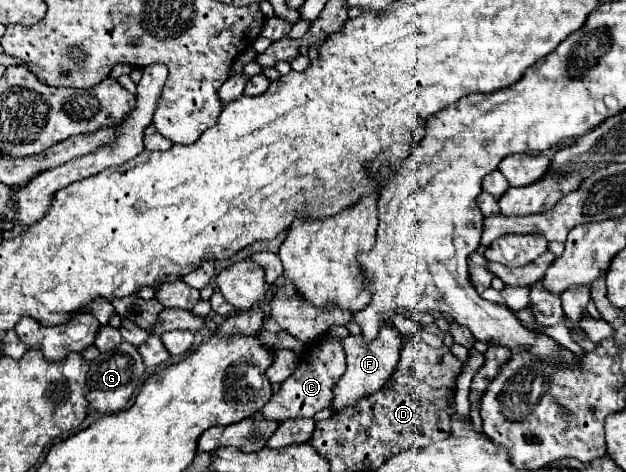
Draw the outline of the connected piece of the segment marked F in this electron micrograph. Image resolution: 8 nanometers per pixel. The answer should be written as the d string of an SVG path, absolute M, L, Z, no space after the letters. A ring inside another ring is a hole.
M388 322L384 328L380 328L376 340L372 340L372 344L364 344L362 336L348 336L342 340L344 350L346 350L346 372L344 376L336 382L334 386L334 400L332 400L332 408L336 408L338 412L354 406L358 400L362 400L368 394L374 394L376 390L380 390L384 386L384 382L392 376L398 360L400 360L400 348L402 348L402 334Z

